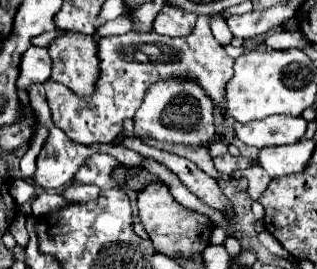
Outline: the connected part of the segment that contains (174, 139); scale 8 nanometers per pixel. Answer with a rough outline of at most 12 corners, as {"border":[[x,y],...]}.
{"border":[[190,79],[154,83],[136,135],[206,145],[214,103]]}

